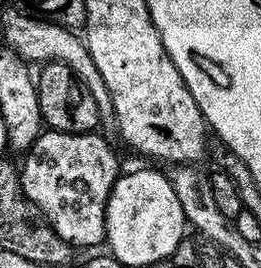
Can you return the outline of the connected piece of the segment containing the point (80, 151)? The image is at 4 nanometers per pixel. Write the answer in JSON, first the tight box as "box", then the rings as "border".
{"box":[20,129,120,247],"border":[[[46,129],[25,150],[26,158],[20,161],[24,195],[42,212],[56,235],[75,247],[101,246],[106,240],[106,204],[120,168],[113,147],[100,134]]]}

